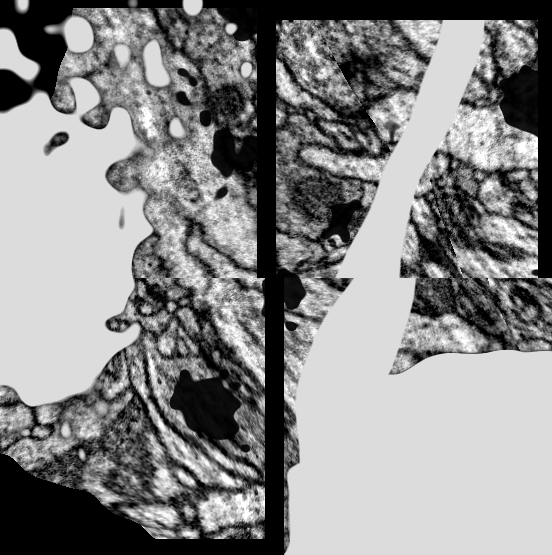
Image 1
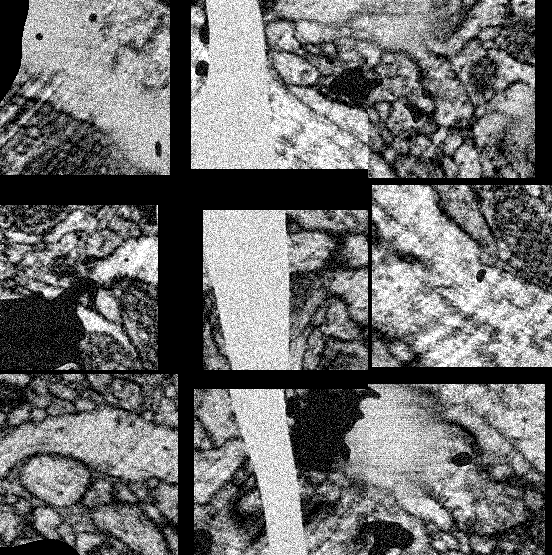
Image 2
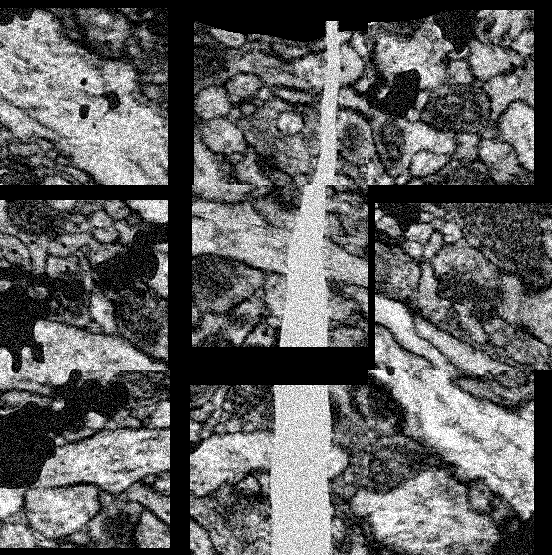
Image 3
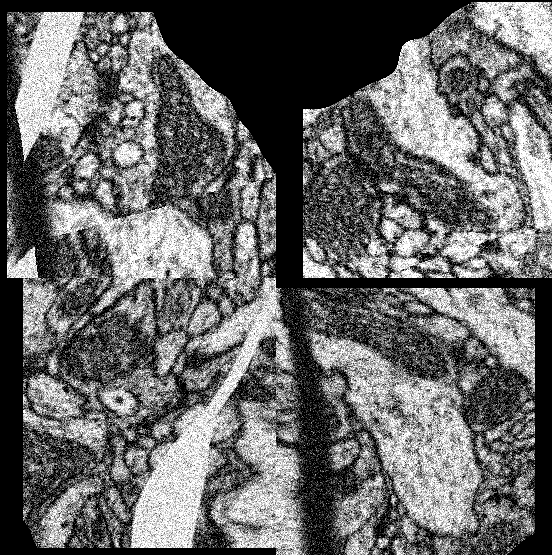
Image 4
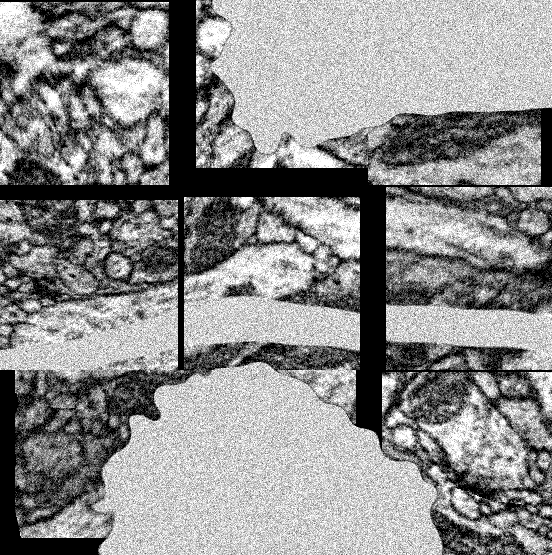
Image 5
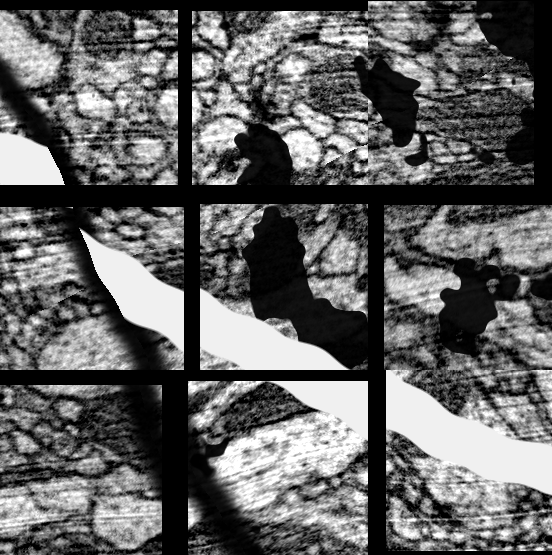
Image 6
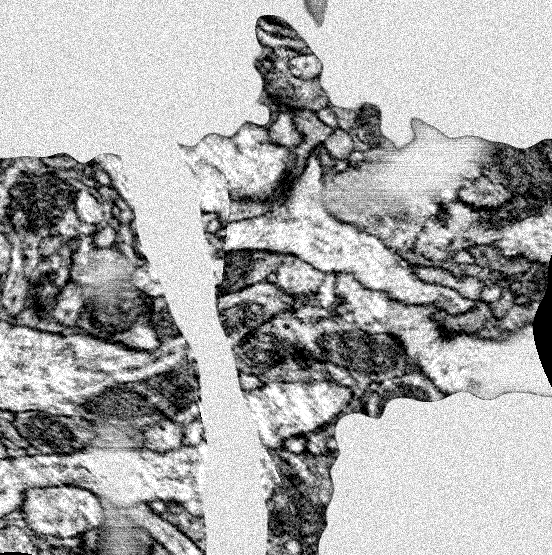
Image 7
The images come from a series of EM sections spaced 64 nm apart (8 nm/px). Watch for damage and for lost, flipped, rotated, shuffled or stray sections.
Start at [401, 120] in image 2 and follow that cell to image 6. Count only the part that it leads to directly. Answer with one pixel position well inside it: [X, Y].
[319, 122]

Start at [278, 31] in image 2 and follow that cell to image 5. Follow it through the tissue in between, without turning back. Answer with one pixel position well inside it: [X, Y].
[150, 29]

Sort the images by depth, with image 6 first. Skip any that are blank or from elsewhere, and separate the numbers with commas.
6, 5, 4, 7, 3, 1, 2

